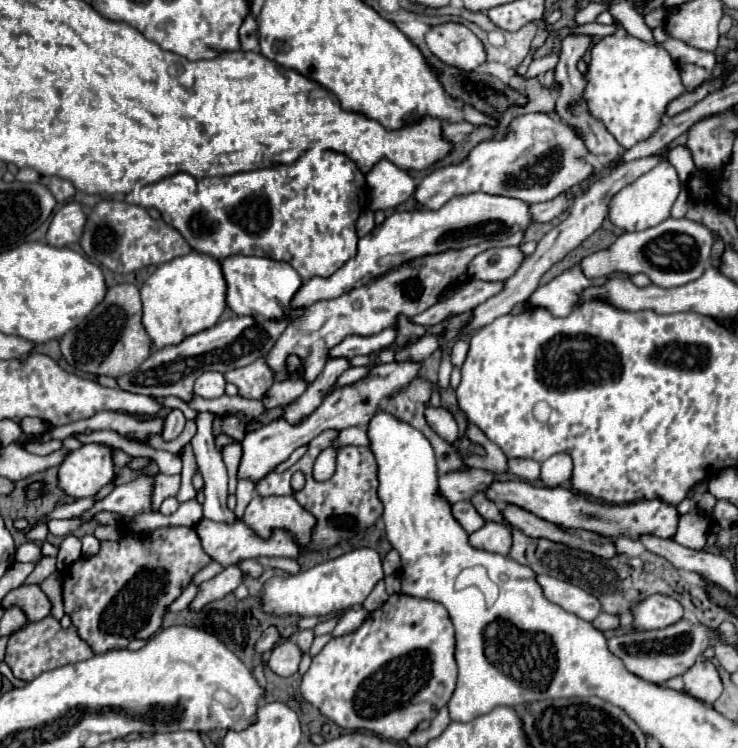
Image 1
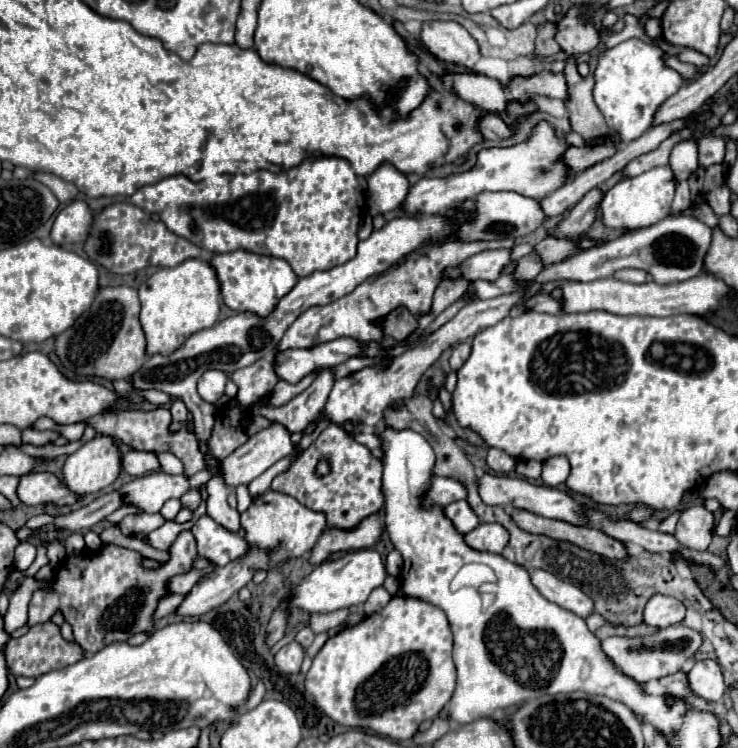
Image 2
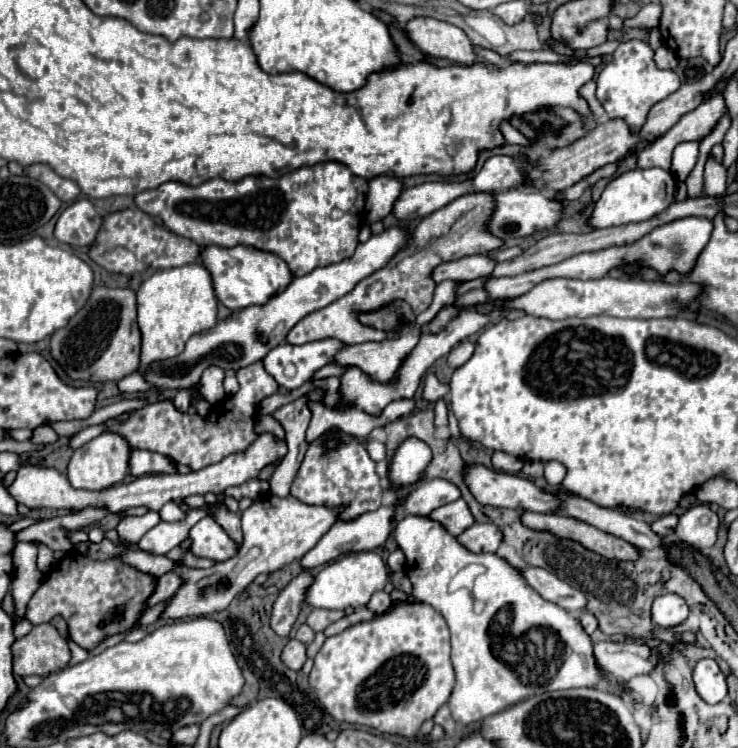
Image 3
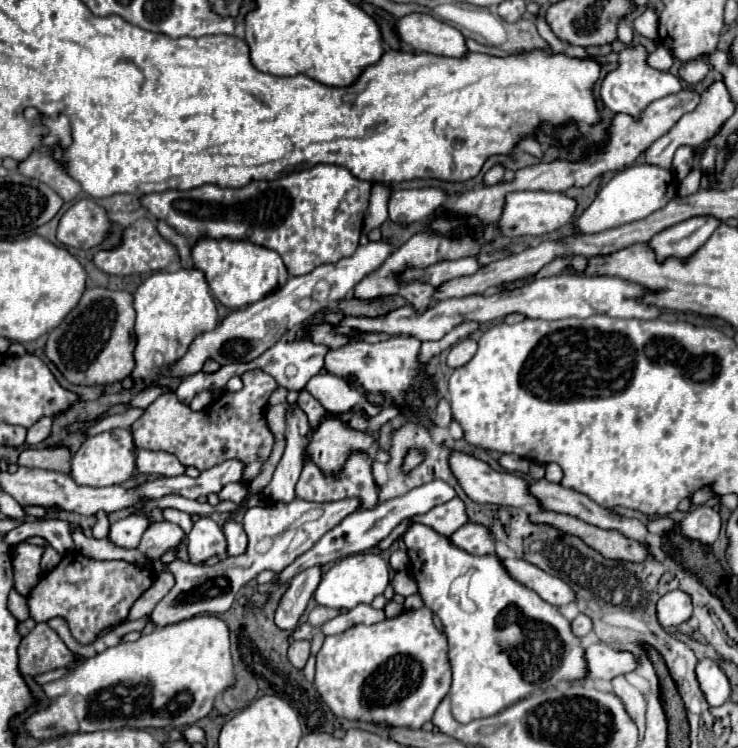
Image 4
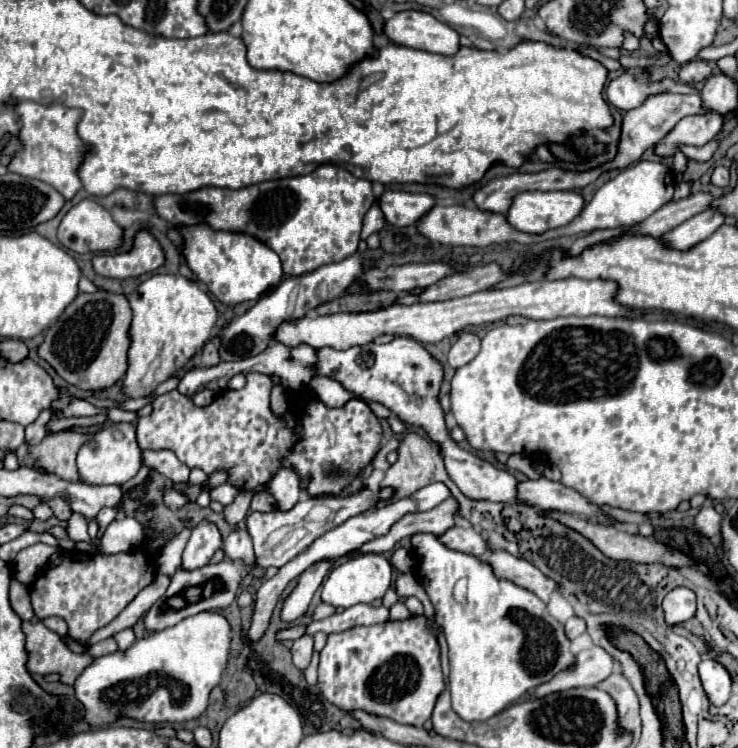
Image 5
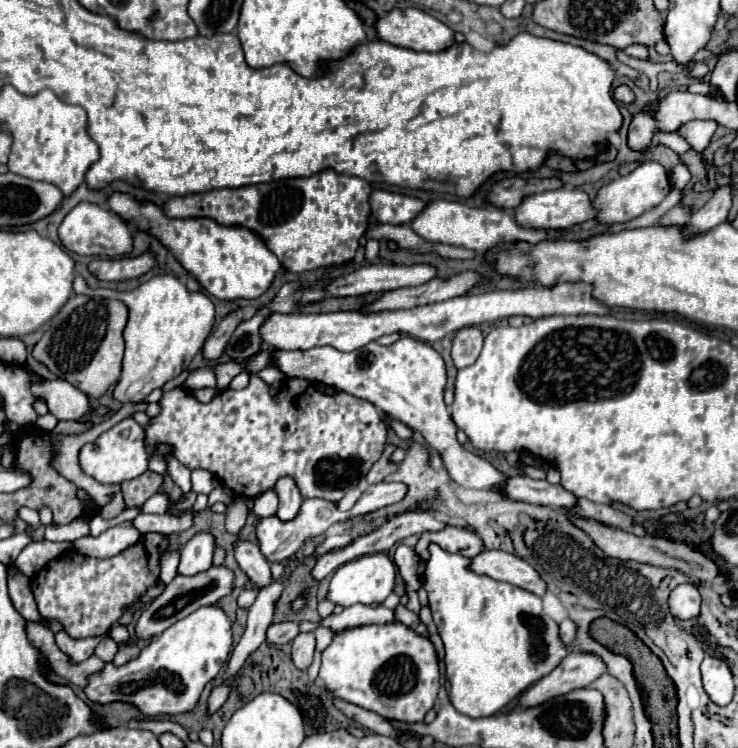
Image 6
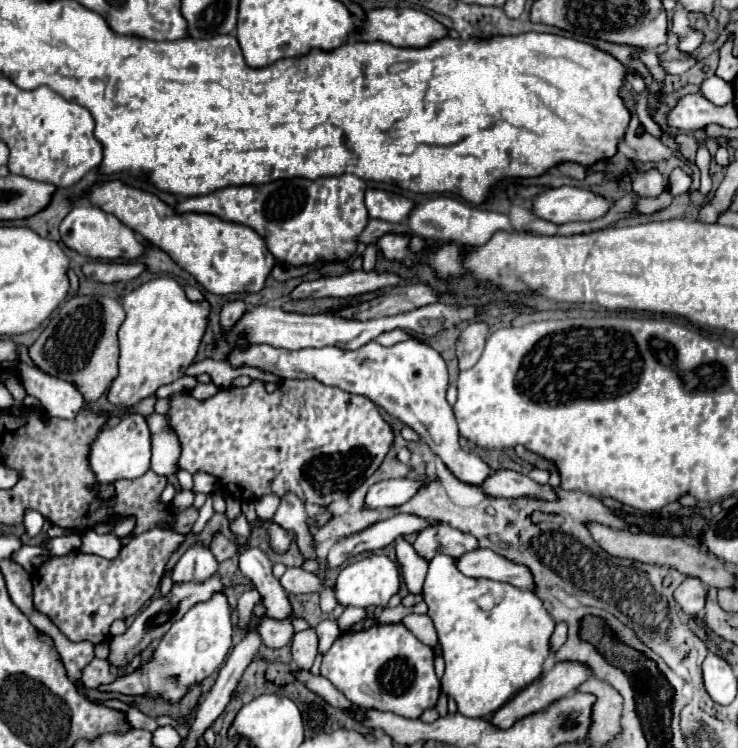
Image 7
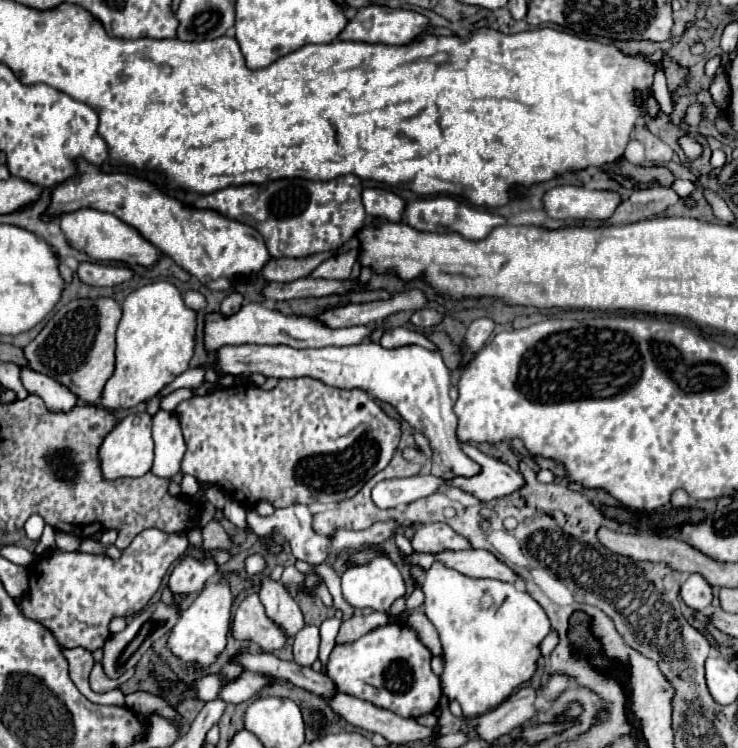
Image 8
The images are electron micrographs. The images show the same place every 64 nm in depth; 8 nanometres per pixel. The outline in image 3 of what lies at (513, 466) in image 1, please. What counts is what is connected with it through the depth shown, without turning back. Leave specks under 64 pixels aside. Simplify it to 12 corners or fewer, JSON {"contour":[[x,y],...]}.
{"contour":[[526,462],[522,472],[538,480],[544,476],[542,462]]}

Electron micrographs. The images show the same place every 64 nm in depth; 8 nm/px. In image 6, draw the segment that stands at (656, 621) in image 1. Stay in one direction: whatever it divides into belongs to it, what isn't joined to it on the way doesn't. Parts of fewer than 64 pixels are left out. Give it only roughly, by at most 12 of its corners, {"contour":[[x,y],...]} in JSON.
{"contour":[[680,584],[670,594],[670,612],[680,620],[700,614],[696,584]]}

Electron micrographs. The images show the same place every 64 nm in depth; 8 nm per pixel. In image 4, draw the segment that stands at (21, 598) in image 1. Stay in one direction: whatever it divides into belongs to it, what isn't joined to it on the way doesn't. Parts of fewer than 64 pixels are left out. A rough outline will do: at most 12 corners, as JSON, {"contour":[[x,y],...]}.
{"contour":[[64,554],[30,592],[36,622],[60,616],[80,644],[126,620],[152,574]]}

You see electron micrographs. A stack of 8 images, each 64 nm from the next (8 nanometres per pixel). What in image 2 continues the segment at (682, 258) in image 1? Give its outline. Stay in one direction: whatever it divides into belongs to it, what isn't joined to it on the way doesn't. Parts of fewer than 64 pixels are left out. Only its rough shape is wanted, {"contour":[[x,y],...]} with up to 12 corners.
{"contour":[[668,216],[564,262],[534,284],[640,268],[658,284],[702,274],[712,228]]}

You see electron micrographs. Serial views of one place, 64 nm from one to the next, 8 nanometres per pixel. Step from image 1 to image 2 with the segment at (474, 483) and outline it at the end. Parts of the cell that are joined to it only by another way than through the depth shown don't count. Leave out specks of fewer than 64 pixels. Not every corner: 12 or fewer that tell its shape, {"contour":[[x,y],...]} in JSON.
{"contour":[[432,476],[422,506],[444,508],[466,498],[458,480]]}

